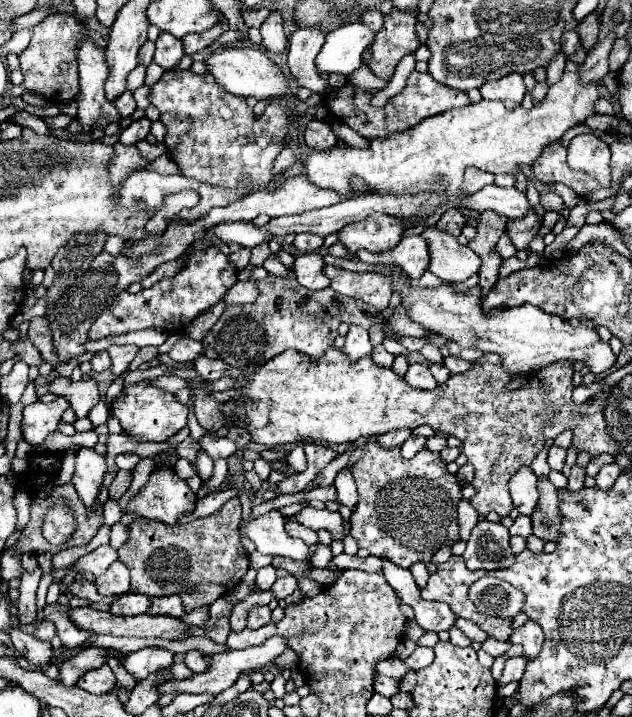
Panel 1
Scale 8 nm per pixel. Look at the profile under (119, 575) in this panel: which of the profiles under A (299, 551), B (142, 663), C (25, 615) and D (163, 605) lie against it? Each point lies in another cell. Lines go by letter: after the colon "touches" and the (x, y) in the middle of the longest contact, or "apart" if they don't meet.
A: apart
B: apart
C: apart
D: apart

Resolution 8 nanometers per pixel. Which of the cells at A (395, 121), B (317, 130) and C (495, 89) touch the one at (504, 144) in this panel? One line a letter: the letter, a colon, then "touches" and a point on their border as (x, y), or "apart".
A: touches (419, 122)
B: touches (325, 150)
C: touches (502, 103)

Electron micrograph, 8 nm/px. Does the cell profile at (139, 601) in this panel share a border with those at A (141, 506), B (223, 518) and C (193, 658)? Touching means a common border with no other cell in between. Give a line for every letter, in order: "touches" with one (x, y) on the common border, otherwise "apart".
A: apart
B: touches (141, 592)
C: apart

